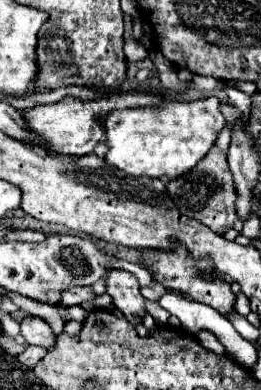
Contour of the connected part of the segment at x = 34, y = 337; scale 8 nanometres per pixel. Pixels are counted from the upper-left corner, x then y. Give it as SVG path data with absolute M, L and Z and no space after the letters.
M25 317L21 321L21 335L25 337L27 345L39 345L45 349L53 349L55 335L51 333L51 327L39 317Z

